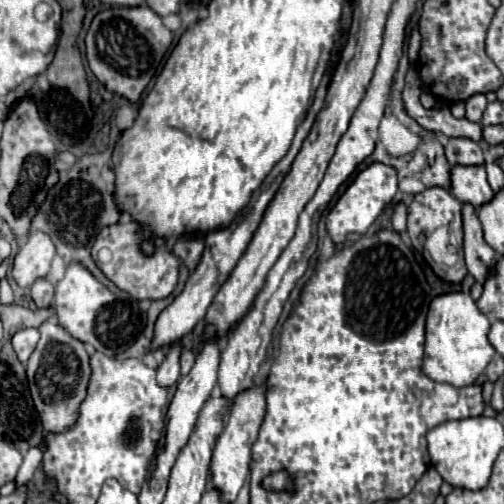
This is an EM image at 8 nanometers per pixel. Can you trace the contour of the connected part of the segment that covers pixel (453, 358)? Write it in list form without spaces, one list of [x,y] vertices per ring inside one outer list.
[[[450,292],[448,296],[436,296],[430,302],[426,316],[426,350],[424,350],[424,374],[434,382],[446,382],[452,386],[470,386],[484,372],[494,356],[494,348],[488,342],[490,322],[478,310],[470,294]]]

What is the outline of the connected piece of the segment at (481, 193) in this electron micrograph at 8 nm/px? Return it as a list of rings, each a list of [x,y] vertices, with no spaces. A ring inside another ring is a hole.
[[[452,166],[450,182],[452,194],[460,202],[470,202],[476,208],[490,202],[494,196],[494,190],[486,180],[484,166]]]

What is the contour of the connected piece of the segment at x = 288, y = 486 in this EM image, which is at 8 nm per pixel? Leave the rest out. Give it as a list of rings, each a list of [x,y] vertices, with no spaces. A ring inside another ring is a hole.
[[[286,470],[268,474],[268,476],[262,480],[262,486],[264,486],[266,490],[286,490],[286,492],[294,492],[294,480],[292,480],[292,476],[290,476]]]

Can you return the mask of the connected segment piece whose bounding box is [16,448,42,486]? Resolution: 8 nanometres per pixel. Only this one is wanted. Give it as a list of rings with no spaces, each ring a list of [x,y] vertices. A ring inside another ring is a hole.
[[[30,448],[28,454],[24,456],[24,462],[22,462],[20,470],[18,470],[16,486],[24,486],[24,484],[32,478],[32,474],[34,474],[34,470],[38,468],[40,460],[42,460],[42,450],[40,450],[40,448]]]

